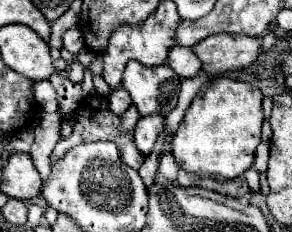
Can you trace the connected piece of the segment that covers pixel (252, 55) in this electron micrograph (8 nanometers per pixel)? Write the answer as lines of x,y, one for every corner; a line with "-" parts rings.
210,35
192,47
208,75
234,71
258,61
258,39
248,35

